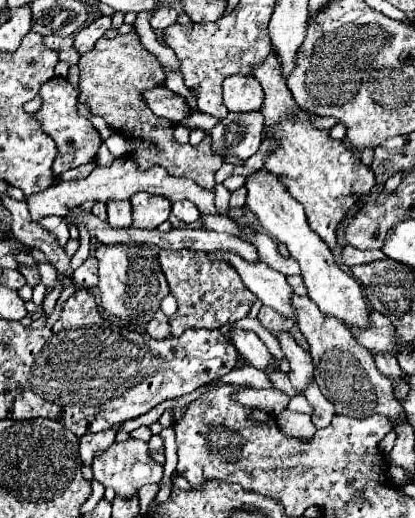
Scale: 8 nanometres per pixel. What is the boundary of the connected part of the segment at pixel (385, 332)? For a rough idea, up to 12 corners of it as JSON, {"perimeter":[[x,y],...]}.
{"perimeter":[[371,311],[351,335],[369,351],[393,351],[393,323]]}

